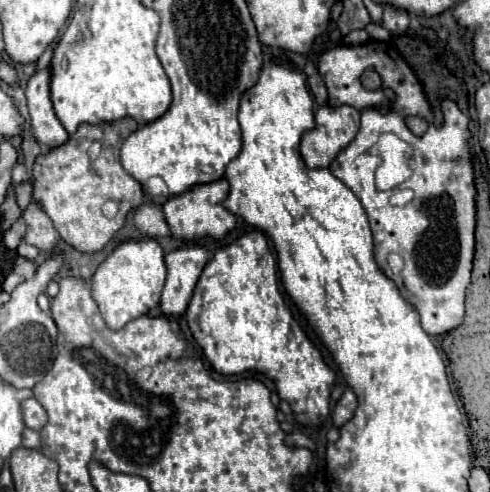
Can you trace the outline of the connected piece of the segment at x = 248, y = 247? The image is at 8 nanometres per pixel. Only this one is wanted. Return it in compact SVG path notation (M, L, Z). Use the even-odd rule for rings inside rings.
M251 231L231 243L229 247L219 249L213 259L205 265L199 283L195 287L193 299L185 311L189 331L197 345L203 349L203 355L211 367L221 375L239 375L243 371L259 371L269 377L283 401L293 409L293 415L299 423L311 427L321 427L329 415L329 393L335 383L335 373L323 363L321 353L307 339L299 323L293 319L291 311L285 307L283 297L277 289L275 277L275 257L269 251L267 239L261 231Z

